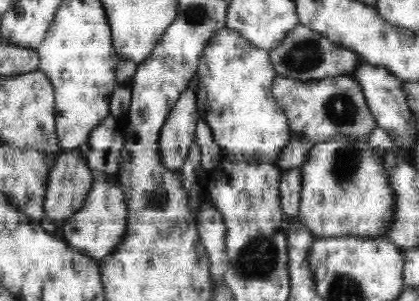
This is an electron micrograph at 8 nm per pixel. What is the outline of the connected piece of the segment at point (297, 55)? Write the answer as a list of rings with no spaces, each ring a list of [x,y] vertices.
[[[300,22],[294,30],[290,30],[287,38],[284,38],[282,43],[271,48],[268,53],[270,53],[272,67],[274,67],[276,74],[294,77],[302,81],[351,74],[364,64],[364,61],[360,60],[360,54],[356,53],[356,51],[336,45],[320,32],[303,26]]]

